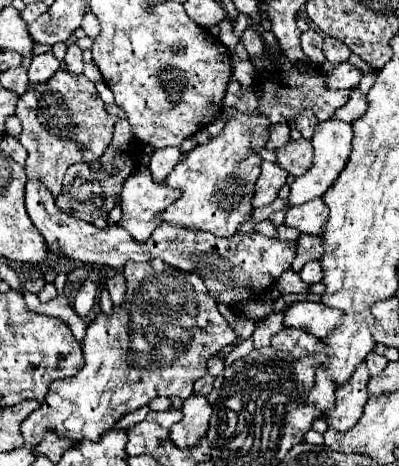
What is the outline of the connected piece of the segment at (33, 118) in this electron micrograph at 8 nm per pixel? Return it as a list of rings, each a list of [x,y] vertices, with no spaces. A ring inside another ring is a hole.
[[[63,67],[41,85],[29,85],[25,95],[17,103],[17,113],[21,121],[21,145],[27,149],[29,157],[25,163],[27,177],[37,177],[47,185],[53,197],[59,195],[65,171],[79,161],[95,161],[111,143],[115,115],[103,109],[95,85],[85,77],[73,77]]]

